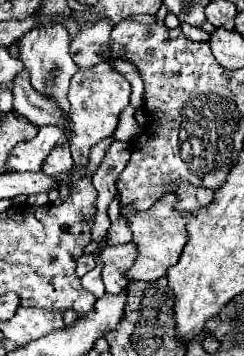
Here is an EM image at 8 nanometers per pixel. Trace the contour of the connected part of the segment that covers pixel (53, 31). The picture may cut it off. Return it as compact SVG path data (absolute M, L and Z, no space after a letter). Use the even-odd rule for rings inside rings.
M54 22L52 26L34 26L28 34L22 36L22 40L18 40L18 46L20 46L20 58L24 62L24 68L30 72L30 84L38 92L54 98L60 104L60 108L64 112L68 112L70 110L70 104L68 104L68 98L66 98L68 96L68 84L70 84L70 78L74 76L74 72L78 70L78 66L74 64L70 50L68 50L70 32L58 22ZM50 74L56 74L54 86L46 86L46 78Z

